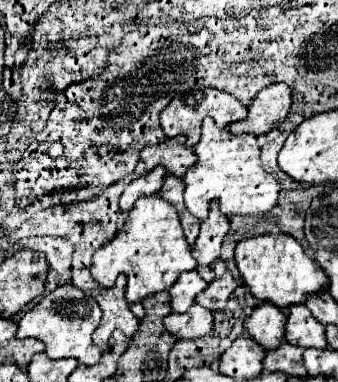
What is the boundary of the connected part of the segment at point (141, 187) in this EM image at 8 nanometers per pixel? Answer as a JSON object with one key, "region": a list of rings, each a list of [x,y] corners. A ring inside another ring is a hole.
{"region":[[[146,174],[140,176],[140,178],[136,178],[136,180],[132,180],[130,186],[128,186],[128,188],[122,192],[122,196],[120,196],[120,212],[130,212],[132,206],[134,206],[134,202],[136,202],[138,198],[156,194],[156,192],[158,192],[156,188],[158,188],[158,186],[154,186],[154,184],[150,184],[150,182],[146,180]]]}

